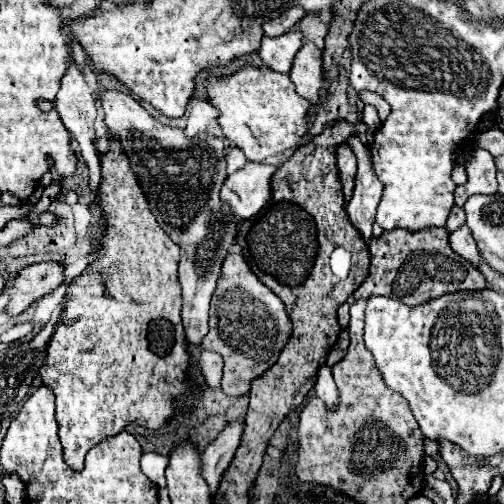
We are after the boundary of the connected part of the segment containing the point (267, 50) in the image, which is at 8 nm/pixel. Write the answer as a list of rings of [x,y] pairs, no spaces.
[[[292,30],[284,36],[278,38],[262,38],[262,46],[258,50],[258,56],[276,72],[290,72],[292,60],[296,56],[296,52],[302,48],[304,36],[298,30]]]

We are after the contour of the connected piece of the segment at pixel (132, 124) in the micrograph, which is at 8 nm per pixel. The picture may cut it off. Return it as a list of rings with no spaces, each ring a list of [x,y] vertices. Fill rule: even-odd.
[[[116,90],[102,92],[102,108],[106,112],[106,126],[128,156],[130,170],[136,174],[152,214],[172,242],[180,246],[178,282],[184,300],[182,324],[188,342],[200,344],[208,334],[208,308],[220,278],[222,262],[238,234],[236,214],[220,200],[220,188],[228,176],[224,144],[210,134],[188,138],[184,130],[164,126],[132,96]]]

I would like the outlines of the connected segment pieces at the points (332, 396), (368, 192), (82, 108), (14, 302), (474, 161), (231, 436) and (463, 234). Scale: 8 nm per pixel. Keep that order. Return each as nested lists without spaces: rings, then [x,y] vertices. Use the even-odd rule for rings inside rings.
[[[322,366],[320,372],[318,372],[318,378],[316,378],[316,384],[314,384],[314,390],[316,390],[316,396],[326,404],[328,410],[334,410],[338,406],[338,388],[336,388],[336,382],[332,378],[332,370],[328,366]]]
[[[352,136],[346,144],[352,148],[352,152],[358,160],[354,196],[352,196],[346,212],[348,212],[352,226],[360,232],[364,242],[370,244],[372,224],[374,224],[376,208],[378,208],[378,202],[382,196],[382,184],[380,184],[380,180],[372,168],[372,156],[370,156],[368,148],[360,142],[360,138]]]
[[[68,68],[68,76],[64,76],[62,80],[62,88],[56,96],[56,110],[66,126],[66,130],[72,134],[72,138],[76,138],[78,142],[78,148],[80,148],[80,156],[82,160],[86,162],[88,166],[88,174],[90,174],[90,190],[96,192],[100,182],[102,182],[102,176],[100,176],[100,156],[98,156],[98,150],[96,150],[96,136],[94,136],[94,118],[96,118],[96,100],[82,76],[82,72],[78,68]]]
[[[40,262],[24,268],[14,280],[14,286],[4,288],[10,292],[6,312],[10,316],[24,312],[32,302],[52,294],[62,282],[64,282],[64,264],[60,262]]]
[[[476,148],[468,162],[464,162],[468,182],[454,190],[456,206],[462,206],[472,194],[496,194],[496,164],[488,150]]]
[[[242,420],[226,424],[226,428],[218,434],[218,438],[200,456],[200,474],[208,482],[212,498],[216,496],[220,480],[234,458],[234,452],[242,438],[242,428],[244,428]]]
[[[466,224],[450,234],[450,244],[452,244],[452,250],[458,252],[462,258],[466,258],[470,264],[474,264],[474,266],[480,264],[480,254],[476,248],[476,242],[472,240],[472,232],[466,228]]]

